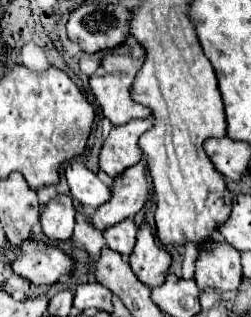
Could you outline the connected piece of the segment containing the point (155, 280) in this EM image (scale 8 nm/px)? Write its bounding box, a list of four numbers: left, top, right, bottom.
[130,223,170,289]

